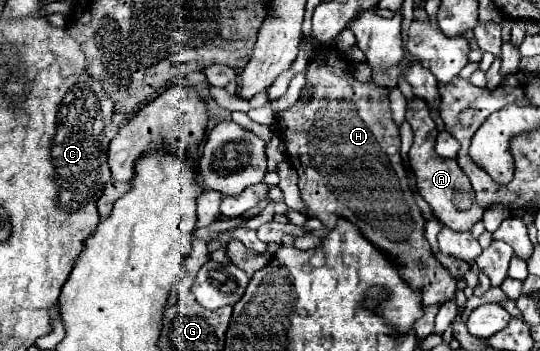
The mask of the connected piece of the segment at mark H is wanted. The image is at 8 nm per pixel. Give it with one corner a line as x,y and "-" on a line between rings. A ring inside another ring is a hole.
311,59
307,65
307,83
303,91
313,91
309,99
299,97
295,105
285,111
277,111
279,135
287,147
287,161
299,175
299,195
307,205
307,217
319,219
327,229
333,229
337,217
345,217
355,223
371,243
387,251
399,265
401,275
409,281
409,285
421,289
423,305
443,305
447,301
455,301
457,281
439,265
433,257
431,247
423,235
425,219
421,217
419,207
413,201
409,191
407,175
401,165
401,137
399,125
393,121
389,91
385,87
375,87
373,83
355,81
351,67
331,67
325,59

